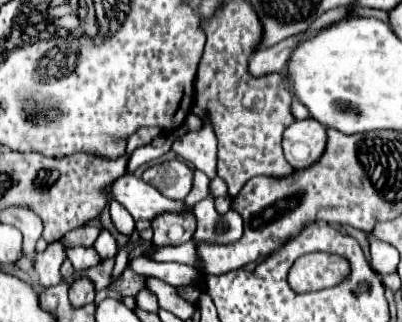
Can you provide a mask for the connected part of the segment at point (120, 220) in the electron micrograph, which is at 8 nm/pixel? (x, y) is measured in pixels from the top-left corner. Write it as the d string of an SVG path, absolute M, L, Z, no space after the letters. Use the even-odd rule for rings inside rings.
M111 201L111 203L109 203L109 213L111 213L111 221L113 221L115 229L117 229L119 233L131 237L133 231L135 231L135 221L127 209L123 209L117 201Z

